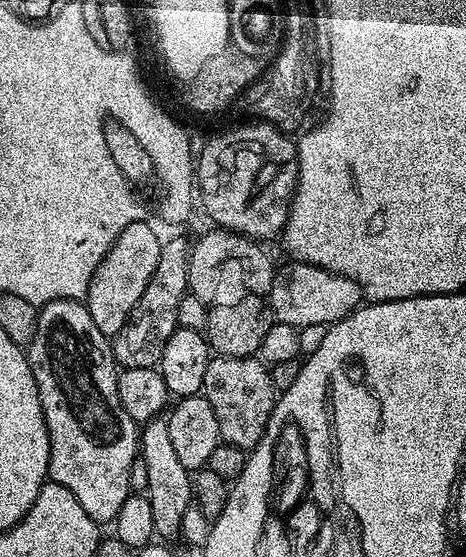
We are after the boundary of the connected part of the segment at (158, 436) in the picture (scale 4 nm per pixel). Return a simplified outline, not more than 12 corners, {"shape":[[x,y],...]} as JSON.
{"shape":[[164,418],[140,428],[156,534],[181,534],[191,472]]}

